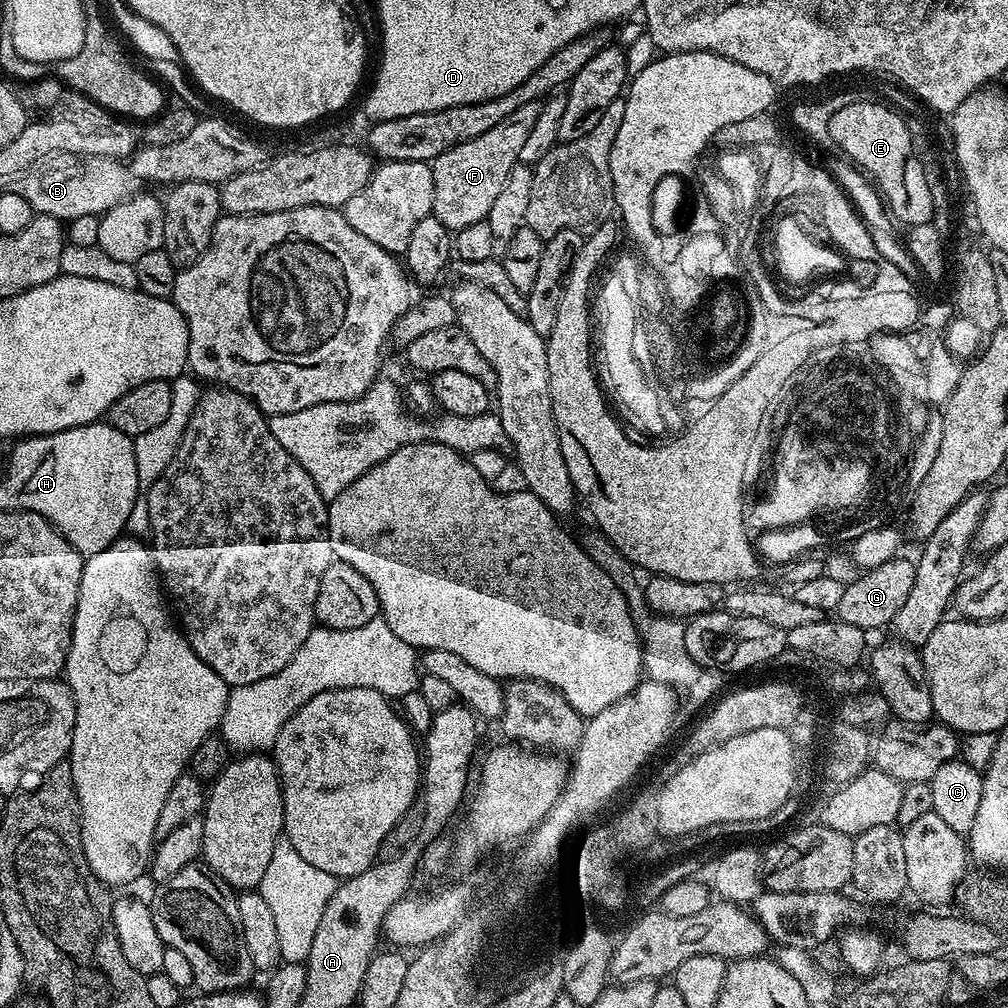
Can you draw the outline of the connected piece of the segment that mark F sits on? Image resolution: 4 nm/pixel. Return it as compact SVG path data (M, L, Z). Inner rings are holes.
M539 103L518 106L518 110L514 110L510 118L502 118L494 130L486 130L486 134L478 134L478 138L470 138L470 142L462 142L462 146L454 146L431 161L434 174L432 215L453 230L487 220L498 194L502 194L502 186L506 186L506 178L510 178L517 166L519 151L526 146L526 138L534 130L540 112Z

